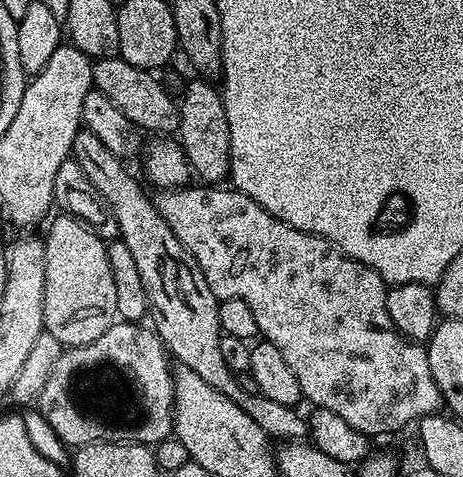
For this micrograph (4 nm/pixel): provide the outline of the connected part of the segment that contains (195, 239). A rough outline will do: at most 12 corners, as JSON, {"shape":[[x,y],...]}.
{"shape":[[238,189],[153,200],[312,406],[436,416],[381,274]]}

